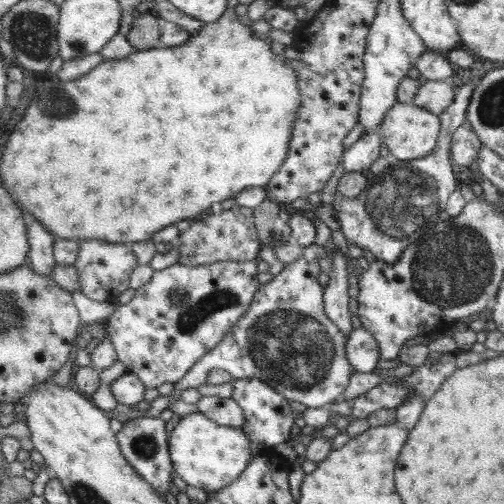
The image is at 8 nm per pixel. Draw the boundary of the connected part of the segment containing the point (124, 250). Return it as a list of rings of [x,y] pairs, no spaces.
[[[88,239],[79,243],[80,258],[75,265],[80,271],[81,291],[100,302],[118,303],[120,294],[131,287],[132,275],[140,266],[136,253],[127,243],[111,243],[102,239]]]

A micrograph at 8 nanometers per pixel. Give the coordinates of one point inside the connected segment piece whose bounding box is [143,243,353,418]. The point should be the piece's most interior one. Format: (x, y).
(286, 339)

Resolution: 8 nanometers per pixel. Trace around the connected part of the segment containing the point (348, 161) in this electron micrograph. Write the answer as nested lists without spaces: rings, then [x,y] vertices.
[[[363,132],[360,138],[342,155],[345,170],[361,172],[364,169],[369,169],[372,163],[380,157],[382,142],[382,137],[378,132]]]

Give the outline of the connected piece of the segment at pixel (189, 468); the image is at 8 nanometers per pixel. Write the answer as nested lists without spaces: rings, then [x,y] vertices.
[[[196,413],[181,418],[170,437],[171,451],[177,474],[190,486],[197,486],[207,493],[218,493],[232,484],[246,470],[250,462],[250,442],[238,428],[221,426]]]

